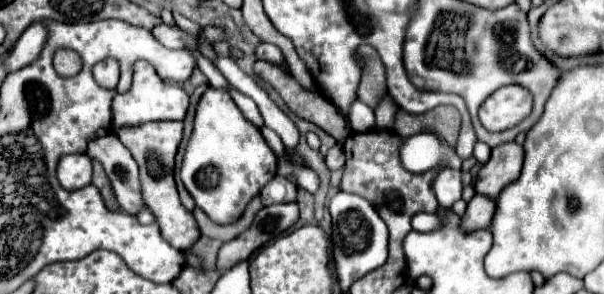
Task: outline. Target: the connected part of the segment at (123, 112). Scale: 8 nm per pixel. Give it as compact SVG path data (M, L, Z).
M138 61L136 71L134 71L134 83L130 91L118 93L112 101L112 127L122 127L122 125L142 125L148 121L162 121L162 119L184 119L186 111L190 105L190 95L178 87L178 85L168 85L164 83L152 65Z

